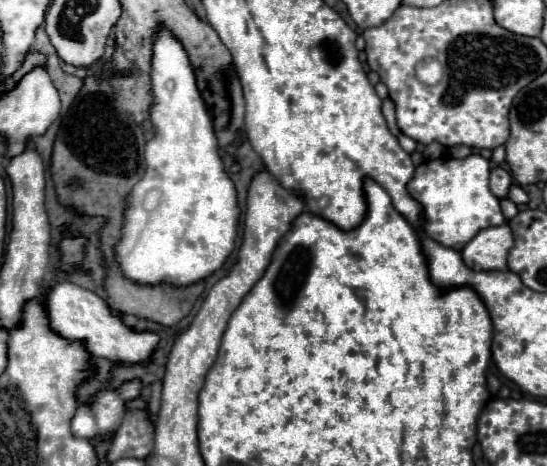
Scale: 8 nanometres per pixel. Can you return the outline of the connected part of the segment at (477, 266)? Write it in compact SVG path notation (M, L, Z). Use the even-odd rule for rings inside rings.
M507 224L489 226L477 232L477 236L461 250L461 256L471 270L505 270L511 246L513 236Z

